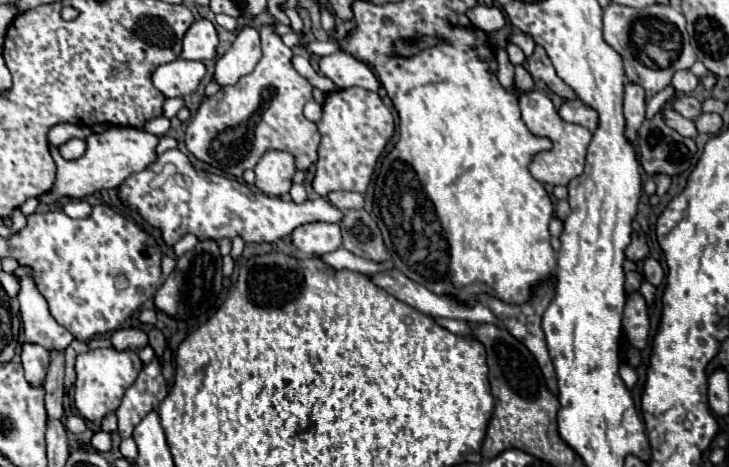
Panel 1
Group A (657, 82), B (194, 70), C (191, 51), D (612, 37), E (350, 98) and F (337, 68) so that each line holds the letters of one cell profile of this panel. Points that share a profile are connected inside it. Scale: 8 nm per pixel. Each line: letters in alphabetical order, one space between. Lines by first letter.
A D
B
C
E
F

